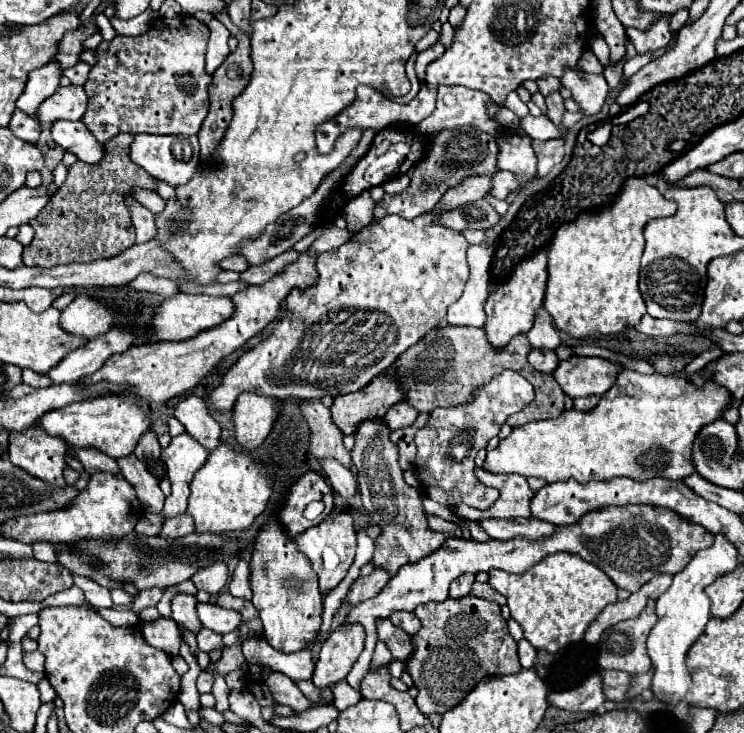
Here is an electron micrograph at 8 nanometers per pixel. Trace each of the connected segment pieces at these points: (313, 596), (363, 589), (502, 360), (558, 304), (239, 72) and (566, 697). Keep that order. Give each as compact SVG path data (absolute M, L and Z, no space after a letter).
M271 515L269 523L257 535L251 557L251 589L259 619L263 623L263 637L267 643L283 653L295 653L309 647L319 629L323 613L323 595L319 593L317 575L305 555L297 551L293 539L287 537L281 523Z
M375 567L375 571L373 571L371 575L367 575L367 577L359 577L359 579L351 585L351 589L349 589L347 597L343 599L343 603L357 605L357 603L363 603L363 601L375 597L375 595L387 585L389 579L391 579L389 573L383 573L383 569Z
M445 325L435 327L427 333L421 341L417 341L411 349L401 353L395 365L389 369L395 381L405 389L405 403L409 403L419 413L431 413L437 407L453 407L465 401L471 401L471 393L499 375L503 369L513 369L523 375L535 387L535 401L527 405L527 409L511 415L507 425L519 427L529 421L539 419L555 419L565 411L565 393L559 389L559 383L553 375L539 373L527 361L527 353L531 351L531 343L525 335L517 335L507 349L495 351L489 341L485 339L483 329L479 327L465 327L465 325Z
M631 177L625 181L621 193L613 199L613 205L599 213L583 213L579 221L571 225L563 225L559 233L555 233L551 247L547 251L547 289L543 307L553 317L557 329L573 335L573 337L589 337L593 333L611 335L621 333L627 327L635 327L645 315L645 303L639 293L639 261L643 255L645 239L643 229L651 219L671 217L677 211L673 201L667 201L653 183L643 177Z
M225 9L221 13L215 15L237 39L239 39L239 47L225 59L225 63L213 73L213 81L209 85L209 99L211 99L211 109L209 109L209 115L205 117L203 121L203 127L199 131L199 143L201 143L201 165L207 165L207 161L211 161L211 151L215 151L219 147L219 141L223 139L223 133L227 131L227 125L233 117L233 109L231 109L231 103L233 99L247 87L249 79L251 79L251 71L253 71L253 65L251 65L251 43L249 43L249 35L243 33L241 29L235 29L233 23L229 21Z
M589 675L577 689L567 689L567 691L557 691L551 697L547 697L547 703L557 709L565 711L585 711L593 713L601 709L605 703L603 697L603 683L599 675Z

